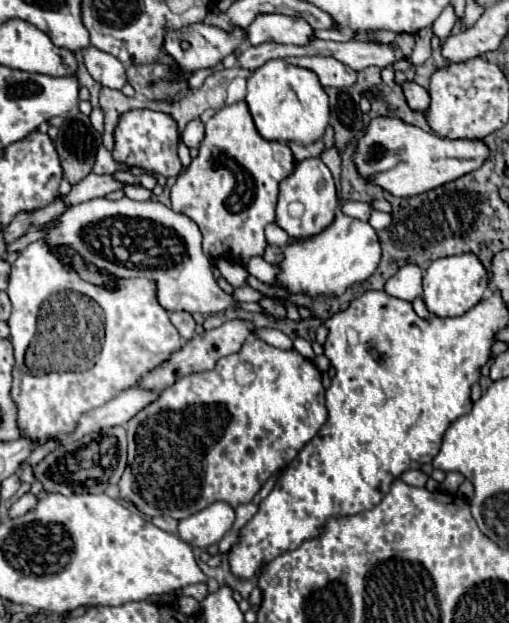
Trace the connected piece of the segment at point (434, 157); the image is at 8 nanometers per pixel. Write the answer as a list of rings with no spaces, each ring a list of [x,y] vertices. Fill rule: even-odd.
[[[377,117],[371,121],[367,133],[357,143],[355,163],[365,179],[381,185],[397,197],[409,197],[479,169],[487,155],[489,149],[483,141],[453,141],[425,133],[413,125],[405,125],[399,119]]]

